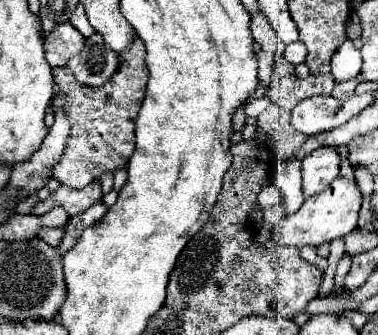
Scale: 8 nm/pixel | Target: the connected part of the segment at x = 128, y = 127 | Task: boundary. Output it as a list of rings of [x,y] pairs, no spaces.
[[[141,39],[133,41],[133,47],[119,57],[119,69],[103,87],[79,85],[67,67],[55,67],[53,75],[59,89],[67,93],[65,111],[71,121],[71,135],[61,161],[53,167],[53,177],[61,185],[83,189],[85,185],[97,181],[103,173],[123,169],[135,149],[135,119],[145,97],[149,75],[145,65],[145,45]]]

